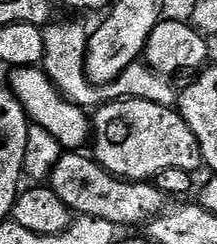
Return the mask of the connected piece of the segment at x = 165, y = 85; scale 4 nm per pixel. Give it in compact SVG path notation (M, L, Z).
M57 22L44 27L45 32L45 61L43 69L47 77L55 84L57 91L62 94L69 102L74 102L76 106L82 108L96 108L105 105L106 102L119 102L127 98L135 100L147 100L151 104L159 104L160 106L176 107L179 102L179 94L175 89L174 83L168 78L161 78L151 69L150 66L144 64L135 64L131 68L127 68L116 78L111 84L106 86L96 86L91 80L90 71L87 69L87 55L91 50L91 38L85 30L77 22Z

